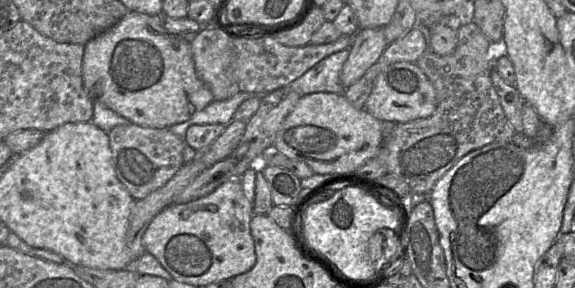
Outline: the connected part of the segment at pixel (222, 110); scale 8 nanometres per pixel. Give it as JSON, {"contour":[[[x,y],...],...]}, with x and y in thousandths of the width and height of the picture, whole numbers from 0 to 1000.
{"contour":[[[416,319],[414,326],[393,347],[372,347],[353,382],[337,396],[329,417],[303,431],[292,448],[308,472],[320,483],[327,441],[337,431],[386,431],[395,438],[405,417],[407,392],[419,358],[445,333],[457,330]]]}

